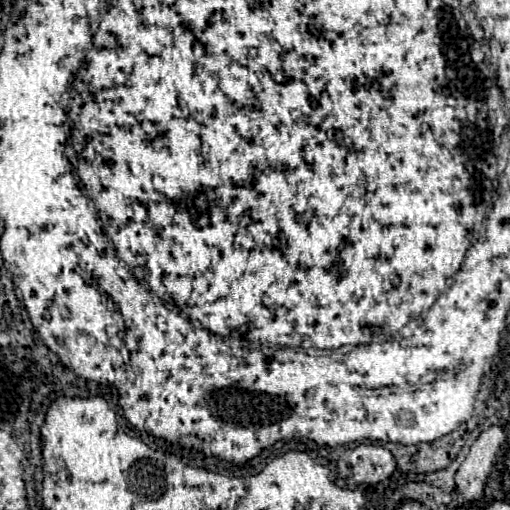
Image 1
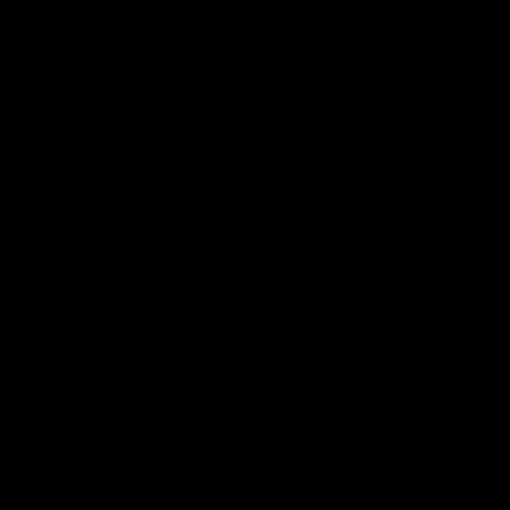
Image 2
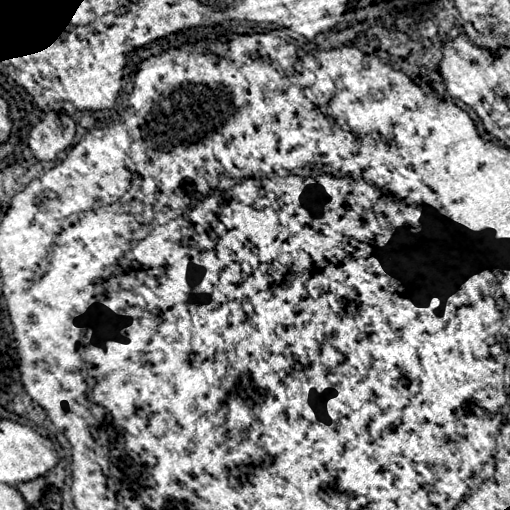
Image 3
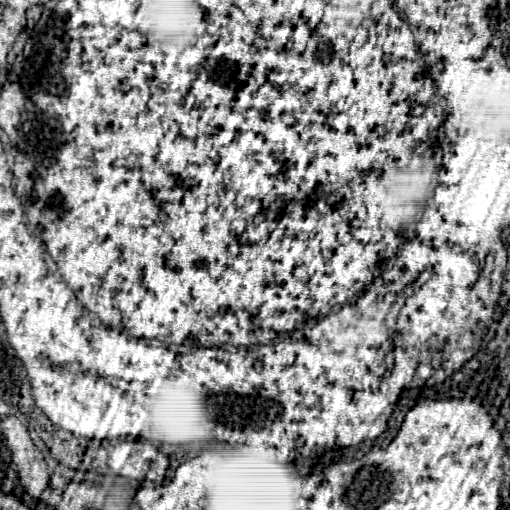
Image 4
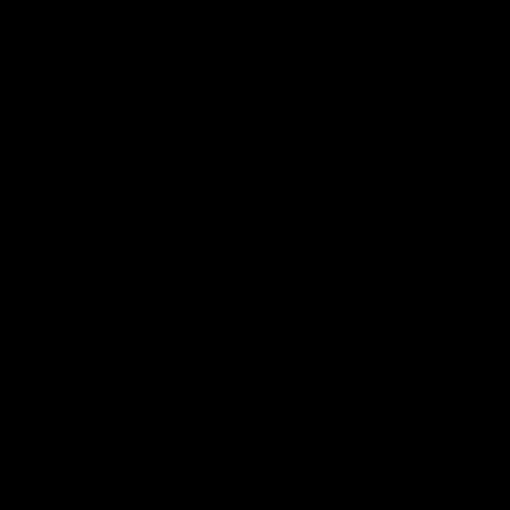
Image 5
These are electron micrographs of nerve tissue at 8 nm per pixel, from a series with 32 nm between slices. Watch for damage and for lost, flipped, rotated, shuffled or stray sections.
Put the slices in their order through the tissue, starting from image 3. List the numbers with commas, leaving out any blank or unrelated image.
3, 1, 4

